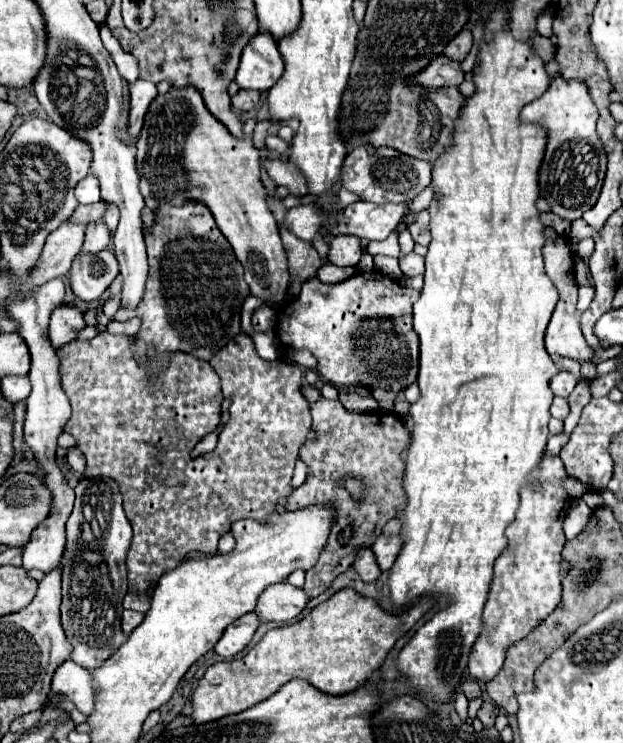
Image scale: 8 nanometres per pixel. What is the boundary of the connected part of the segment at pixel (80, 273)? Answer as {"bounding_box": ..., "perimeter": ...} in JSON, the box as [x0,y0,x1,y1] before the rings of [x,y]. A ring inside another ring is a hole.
{"bounding_box":[69,250,119,302],"perimeter":[[[101,250],[93,256],[77,256],[69,272],[75,296],[85,302],[95,302],[111,286],[119,274],[117,258],[111,250]]]}

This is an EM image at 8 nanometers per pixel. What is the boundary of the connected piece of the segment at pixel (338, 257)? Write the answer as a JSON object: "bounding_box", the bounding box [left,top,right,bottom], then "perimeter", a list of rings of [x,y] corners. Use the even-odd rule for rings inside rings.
{"bounding_box":[329,234,361,266],"perimeter":[[[339,234],[329,242],[329,262],[335,266],[357,266],[361,254],[361,240],[357,236]]]}

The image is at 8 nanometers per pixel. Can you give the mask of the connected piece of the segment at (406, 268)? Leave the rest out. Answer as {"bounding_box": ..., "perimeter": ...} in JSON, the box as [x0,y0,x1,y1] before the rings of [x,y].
{"bounding_box":[399,252,425,276],"perimeter":[[[409,252],[405,256],[399,258],[399,266],[401,266],[401,272],[405,276],[417,276],[417,274],[423,274],[425,272],[425,264],[423,264],[423,256],[415,254],[415,252]]]}

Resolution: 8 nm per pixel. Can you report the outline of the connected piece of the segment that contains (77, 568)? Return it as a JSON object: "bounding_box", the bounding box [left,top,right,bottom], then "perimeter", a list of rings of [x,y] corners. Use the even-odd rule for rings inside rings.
{"bounding_box":[61,476,131,668],"perimeter":[[[105,476],[83,478],[75,488],[75,508],[67,520],[67,546],[61,560],[61,622],[67,640],[73,644],[71,660],[83,668],[101,664],[127,640],[121,632],[121,602],[127,594],[125,552],[129,544],[131,524],[123,512],[117,482]]]}

